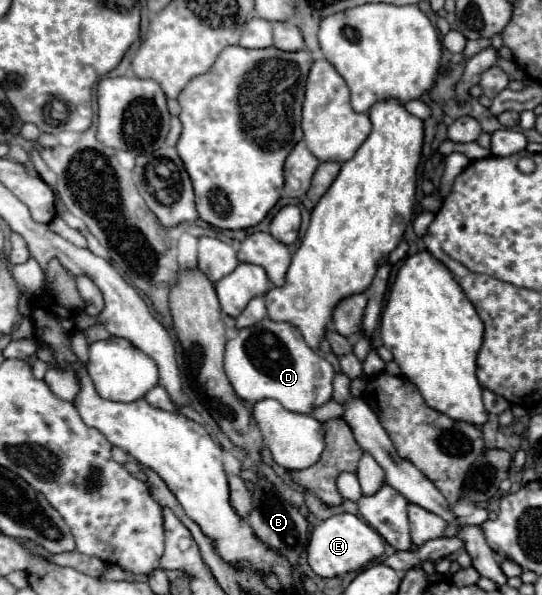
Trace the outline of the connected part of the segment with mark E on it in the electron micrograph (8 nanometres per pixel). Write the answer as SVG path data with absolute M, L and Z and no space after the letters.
M339 513L321 521L313 529L309 547L307 547L307 561L319 577L337 577L337 575L361 569L367 563L379 559L383 555L383 549L385 549L385 539L371 525L367 525L357 515Z

